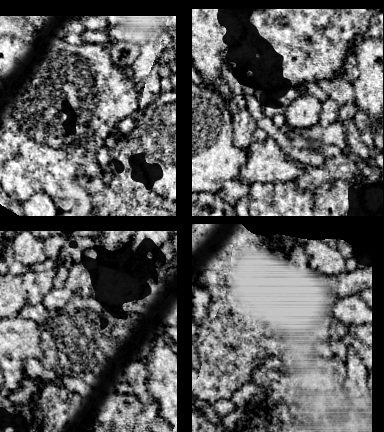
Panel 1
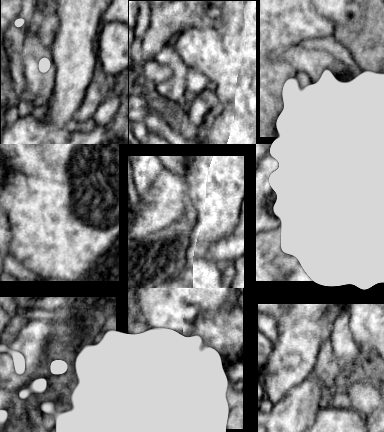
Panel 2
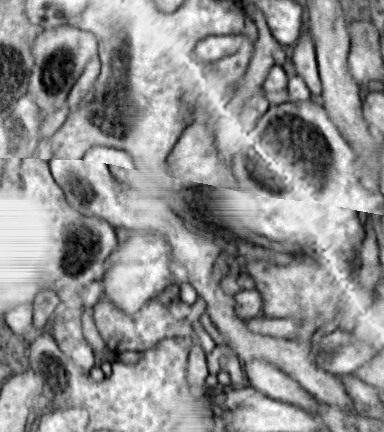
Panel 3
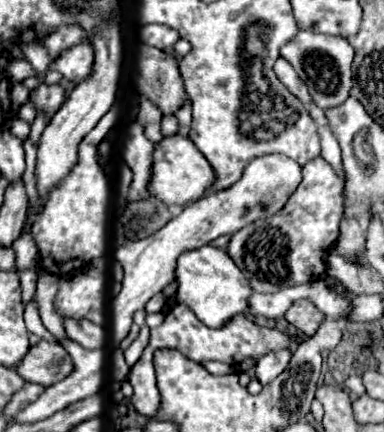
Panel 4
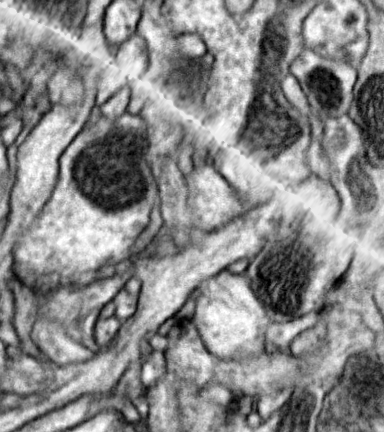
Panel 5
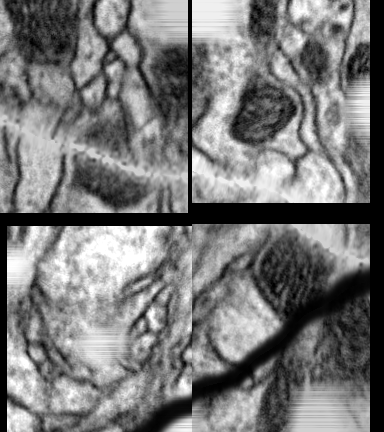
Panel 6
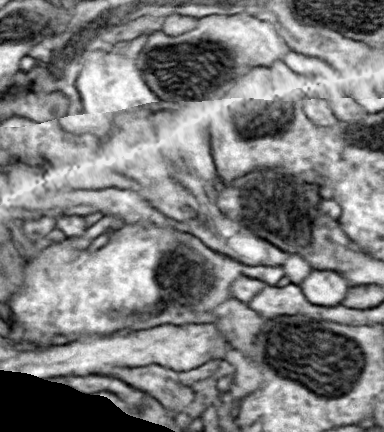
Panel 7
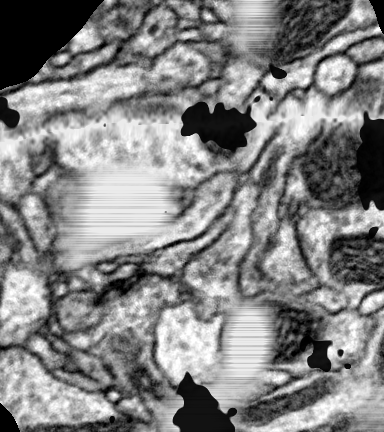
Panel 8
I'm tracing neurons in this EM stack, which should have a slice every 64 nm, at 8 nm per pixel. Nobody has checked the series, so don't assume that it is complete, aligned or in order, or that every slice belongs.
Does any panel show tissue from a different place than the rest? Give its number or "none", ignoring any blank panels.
1

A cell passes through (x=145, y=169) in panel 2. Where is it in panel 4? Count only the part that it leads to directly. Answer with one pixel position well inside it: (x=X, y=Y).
(x=135, y=148)

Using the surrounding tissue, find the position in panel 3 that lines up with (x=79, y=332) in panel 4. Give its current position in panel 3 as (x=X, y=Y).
(x=304, y=322)

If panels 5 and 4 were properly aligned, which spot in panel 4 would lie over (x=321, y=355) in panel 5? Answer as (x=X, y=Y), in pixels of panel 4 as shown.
(x=317, y=322)

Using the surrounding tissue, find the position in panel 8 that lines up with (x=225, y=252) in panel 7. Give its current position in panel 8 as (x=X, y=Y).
(x=277, y=137)

